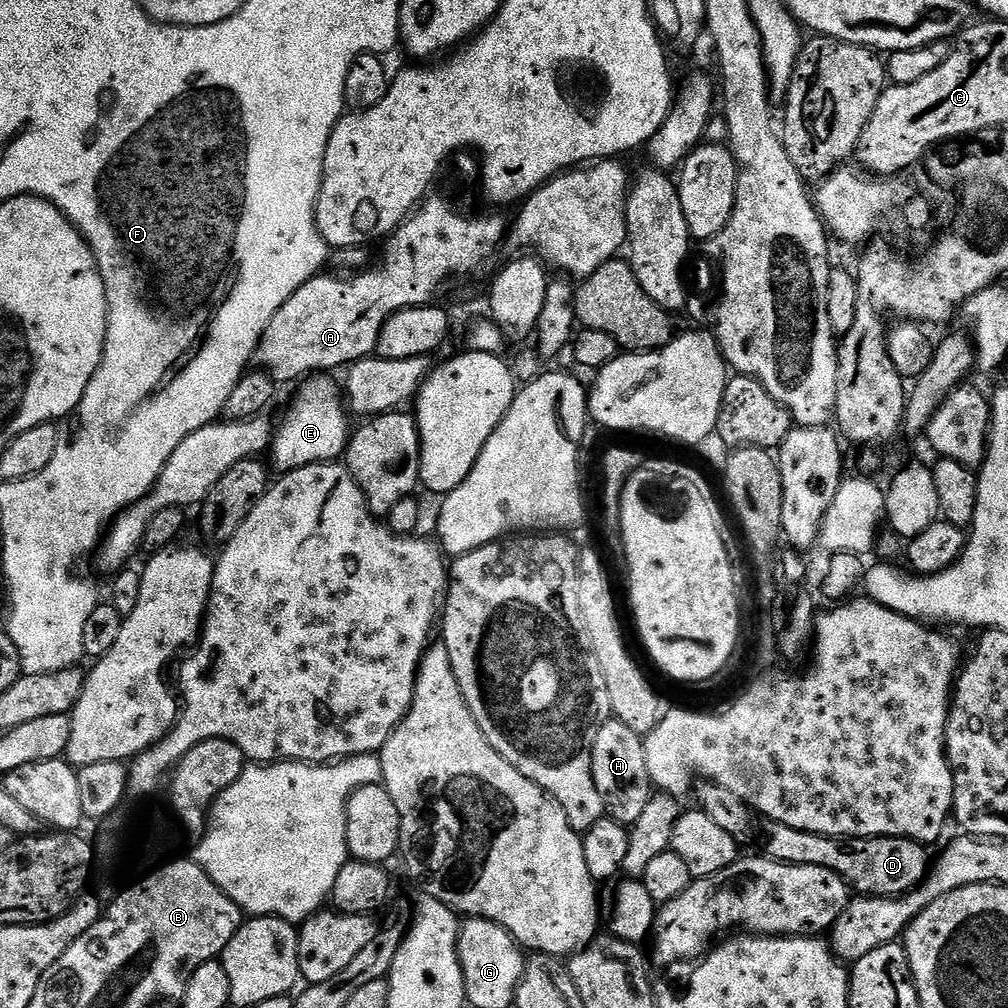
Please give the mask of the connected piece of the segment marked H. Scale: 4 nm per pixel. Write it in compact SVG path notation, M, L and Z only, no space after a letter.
M613 718L606 721L602 730L598 730L598 738L594 738L592 773L594 786L598 786L598 794L602 794L605 813L619 824L636 824L654 795L654 785L646 770L644 736L630 730L630 726L621 720Z

